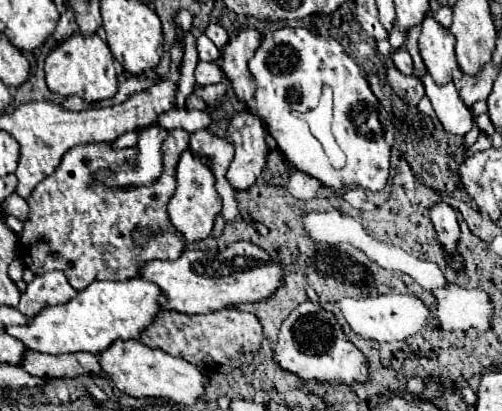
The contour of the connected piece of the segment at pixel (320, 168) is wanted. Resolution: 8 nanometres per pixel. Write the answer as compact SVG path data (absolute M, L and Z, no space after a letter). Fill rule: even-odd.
M279 29L273 35L265 35L255 57L249 61L249 71L257 83L257 115L263 117L271 137L277 141L283 157L295 169L309 173L323 181L325 187L349 187L359 185L367 191L381 191L389 177L389 153L393 145L393 123L389 113L373 95L359 65L349 57L339 41L333 37L321 37L307 29ZM323 87L333 91L333 133L347 155L343 169L333 169L327 161L295 161L295 127L297 117L293 111L305 111L309 107L307 97L323 93Z

